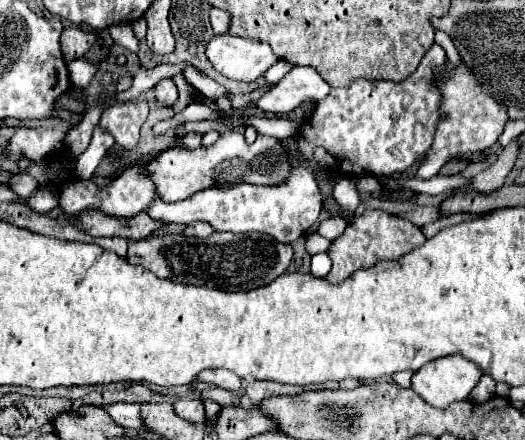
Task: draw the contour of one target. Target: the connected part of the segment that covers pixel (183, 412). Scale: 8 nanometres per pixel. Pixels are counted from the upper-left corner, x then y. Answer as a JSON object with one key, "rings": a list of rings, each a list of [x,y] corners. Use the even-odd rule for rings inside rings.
{"rings":[[[177,400],[173,404],[175,414],[187,422],[193,424],[201,424],[205,420],[205,412],[203,412],[203,402],[201,400]]]}

